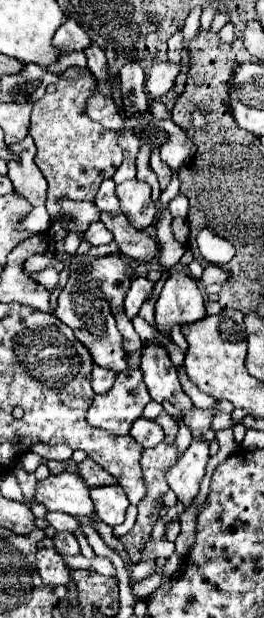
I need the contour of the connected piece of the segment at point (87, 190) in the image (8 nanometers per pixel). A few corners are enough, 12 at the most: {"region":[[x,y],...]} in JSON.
{"region":[[69,67],[31,111],[37,165],[61,197],[93,201],[123,161],[85,115],[93,75]]}

